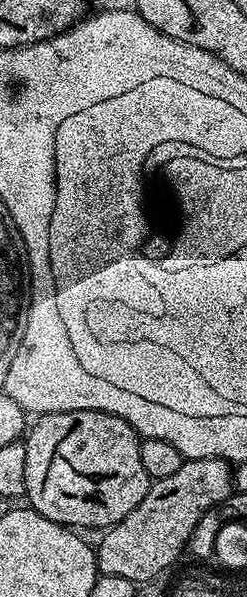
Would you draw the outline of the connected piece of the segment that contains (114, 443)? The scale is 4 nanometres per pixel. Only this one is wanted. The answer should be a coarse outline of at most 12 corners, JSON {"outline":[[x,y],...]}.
{"outline":[[100,411],[26,432],[26,502],[106,529],[153,480],[141,439]]}

